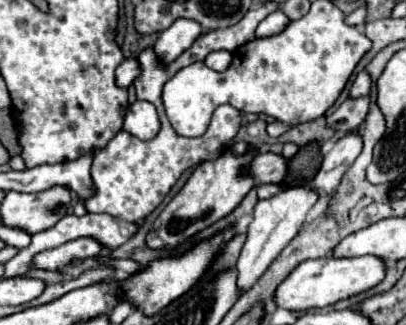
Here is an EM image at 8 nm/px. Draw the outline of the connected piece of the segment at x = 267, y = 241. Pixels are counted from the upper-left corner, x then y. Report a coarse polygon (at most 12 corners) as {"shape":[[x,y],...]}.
{"shape":[[289,187],[255,205],[237,261],[249,291],[305,225],[319,193]]}

